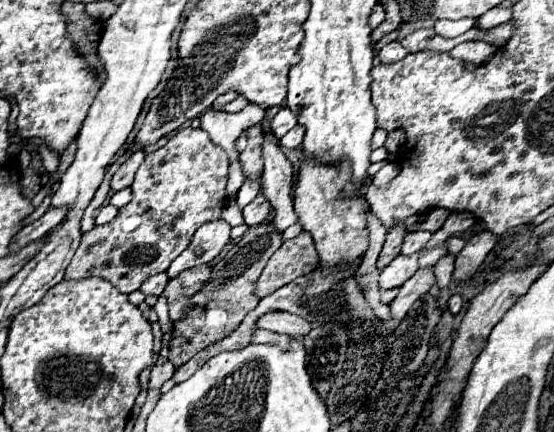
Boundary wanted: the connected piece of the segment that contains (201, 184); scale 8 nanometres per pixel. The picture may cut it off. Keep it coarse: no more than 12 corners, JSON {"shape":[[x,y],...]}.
{"shape":[[202,128],[146,156],[64,278],[124,294],[220,218],[228,154]]}

